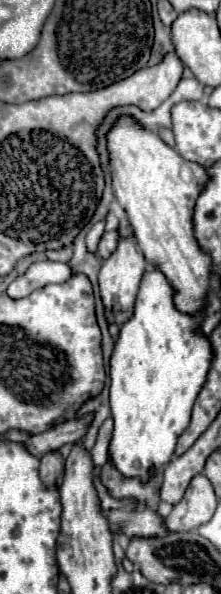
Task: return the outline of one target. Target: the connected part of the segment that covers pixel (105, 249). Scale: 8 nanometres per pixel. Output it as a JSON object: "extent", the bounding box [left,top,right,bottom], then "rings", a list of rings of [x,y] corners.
{"extent":[98,231,118,259],"rings":[[[112,231],[112,233],[104,233],[100,243],[98,243],[98,255],[102,259],[108,259],[112,255],[112,251],[116,249],[116,241],[118,241],[118,233]]]}

